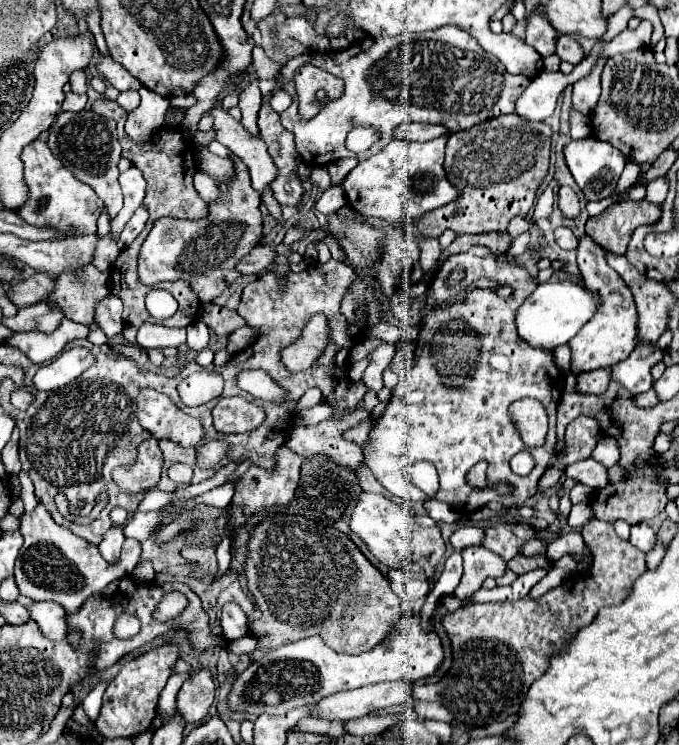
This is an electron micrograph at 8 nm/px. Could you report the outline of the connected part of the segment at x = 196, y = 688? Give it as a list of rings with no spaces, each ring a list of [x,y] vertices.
[[[197,668],[189,676],[191,678],[187,678],[179,690],[177,710],[185,714],[189,724],[195,724],[201,718],[205,718],[209,706],[213,704],[215,684],[209,668]]]

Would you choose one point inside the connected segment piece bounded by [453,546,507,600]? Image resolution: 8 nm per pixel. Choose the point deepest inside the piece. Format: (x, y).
(479, 563)

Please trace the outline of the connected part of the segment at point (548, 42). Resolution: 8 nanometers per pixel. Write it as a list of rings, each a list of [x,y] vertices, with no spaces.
[[[537,10],[533,12],[529,24],[527,24],[527,38],[525,42],[535,48],[543,58],[555,54],[555,42],[557,42],[557,32],[553,30],[553,26],[549,26],[549,22],[545,22],[545,18],[541,18],[541,14],[537,14]]]

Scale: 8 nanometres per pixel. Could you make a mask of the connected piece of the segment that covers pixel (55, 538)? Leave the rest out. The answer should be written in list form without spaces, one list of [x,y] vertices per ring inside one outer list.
[[[41,504],[35,508],[33,514],[23,514],[21,534],[25,538],[25,544],[15,562],[15,582],[19,586],[19,592],[33,600],[53,600],[53,602],[57,602],[55,596],[65,596],[63,600],[65,604],[61,606],[65,608],[67,614],[79,612],[87,598],[103,592],[111,582],[129,576],[133,568],[139,564],[141,556],[141,542],[127,538],[123,544],[121,562],[117,564],[105,562],[97,546],[89,544],[79,536],[73,536],[71,530],[59,526]]]

